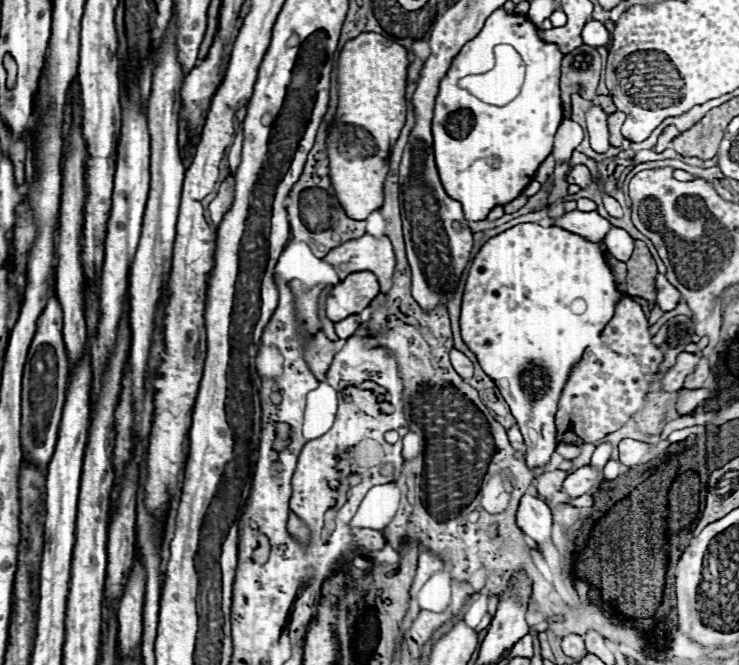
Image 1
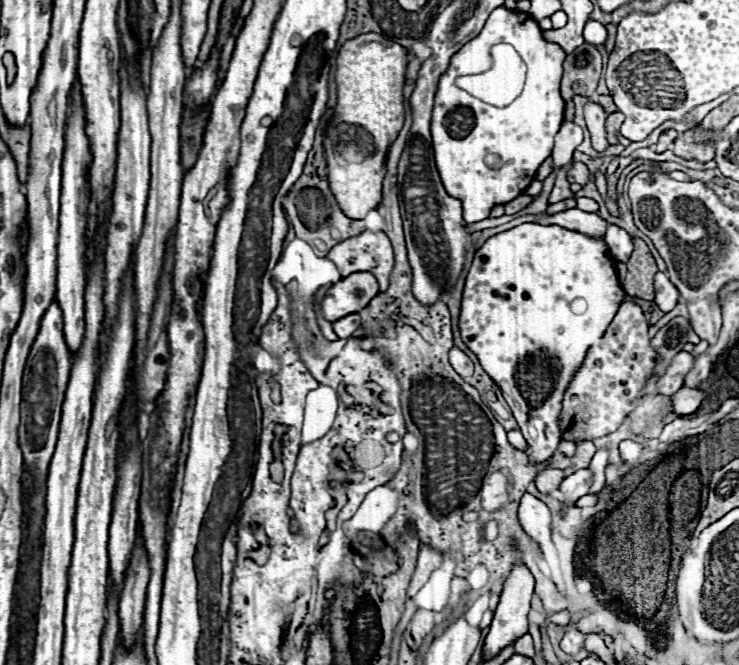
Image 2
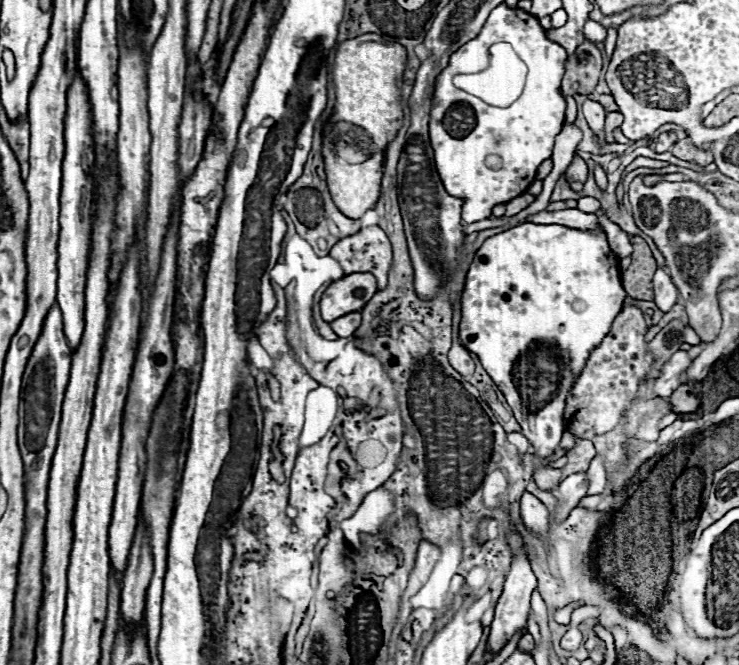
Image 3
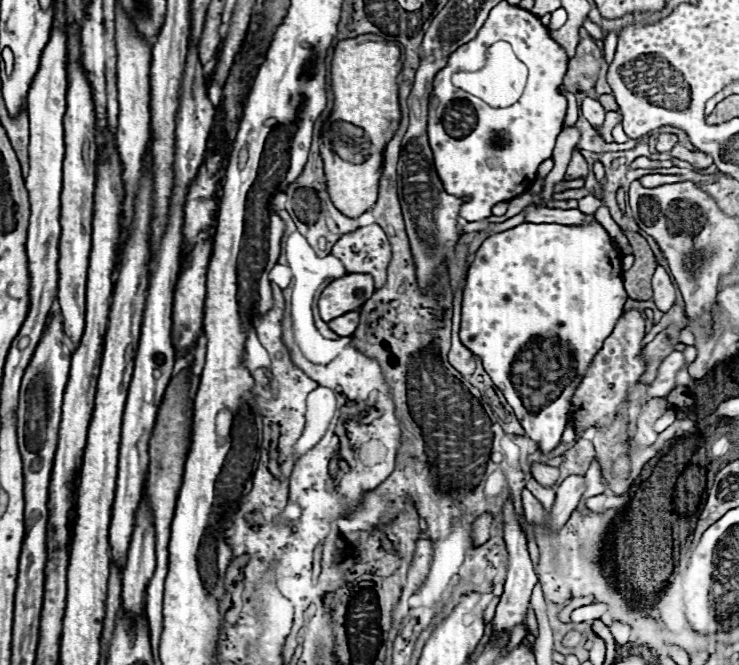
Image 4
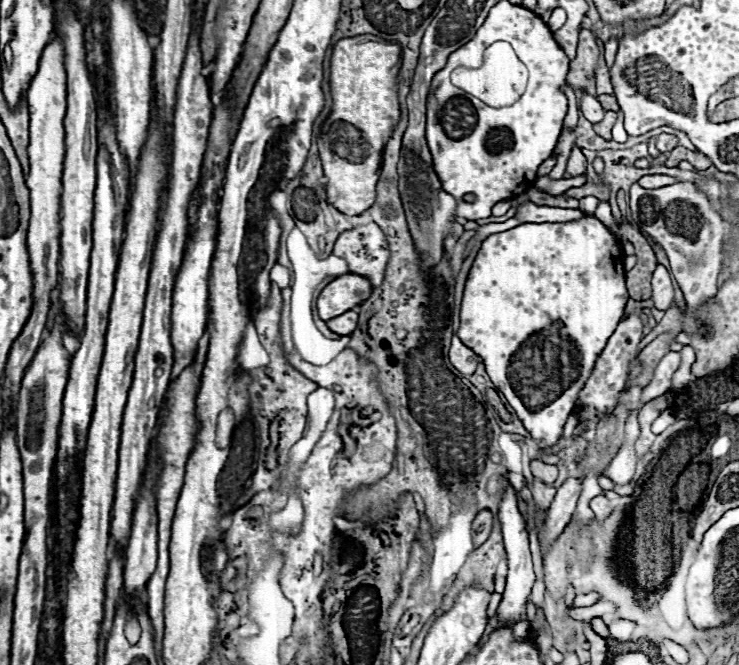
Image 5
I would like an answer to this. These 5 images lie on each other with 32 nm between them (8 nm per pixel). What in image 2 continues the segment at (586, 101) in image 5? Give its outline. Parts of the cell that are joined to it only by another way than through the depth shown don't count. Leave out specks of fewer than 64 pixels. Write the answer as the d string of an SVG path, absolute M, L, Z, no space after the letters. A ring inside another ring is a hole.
M588 102L584 106L584 116L586 116L586 124L588 124L588 130L592 134L592 144L602 150L608 146L606 142L606 112L600 104L596 102Z

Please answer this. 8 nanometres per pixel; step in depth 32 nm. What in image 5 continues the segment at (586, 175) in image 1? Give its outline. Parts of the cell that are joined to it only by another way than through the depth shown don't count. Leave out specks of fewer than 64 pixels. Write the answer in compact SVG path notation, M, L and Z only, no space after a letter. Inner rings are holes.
M574 144L570 158L568 158L568 164L566 164L564 178L572 178L572 176L580 176L580 174L586 174L586 158L584 158L582 150Z

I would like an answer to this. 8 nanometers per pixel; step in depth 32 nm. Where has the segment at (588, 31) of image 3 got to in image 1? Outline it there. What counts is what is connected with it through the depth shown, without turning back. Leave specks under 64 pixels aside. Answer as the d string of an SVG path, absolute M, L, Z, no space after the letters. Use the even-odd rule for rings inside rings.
M588 20L584 30L582 30L582 40L584 40L584 44L590 44L590 46L598 48L598 46L606 46L610 36L608 36L608 30L604 28L602 22Z

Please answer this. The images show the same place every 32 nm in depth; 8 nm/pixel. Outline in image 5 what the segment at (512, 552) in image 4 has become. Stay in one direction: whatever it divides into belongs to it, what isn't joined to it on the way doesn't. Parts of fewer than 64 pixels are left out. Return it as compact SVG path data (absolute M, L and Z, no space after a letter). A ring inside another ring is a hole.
M510 484L504 490L498 518L500 518L500 526L502 526L504 546L508 552L508 580L506 580L506 590L502 594L502 602L498 606L498 618L500 618L502 626L512 626L522 618L522 614L526 610L524 606L526 606L526 600L530 596L530 590L532 590L536 576L534 576L534 568L532 568L532 554L530 554L530 540L528 540L528 532L526 532L526 520L518 510L516 490Z

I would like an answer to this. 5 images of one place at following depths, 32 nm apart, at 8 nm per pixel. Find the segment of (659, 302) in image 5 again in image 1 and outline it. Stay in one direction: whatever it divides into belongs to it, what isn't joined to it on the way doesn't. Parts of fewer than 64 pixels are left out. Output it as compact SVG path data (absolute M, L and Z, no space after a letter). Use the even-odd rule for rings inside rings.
M658 274L656 276L656 304L664 312L670 312L676 308L678 302L680 302L680 292L668 282L668 278L664 274Z

